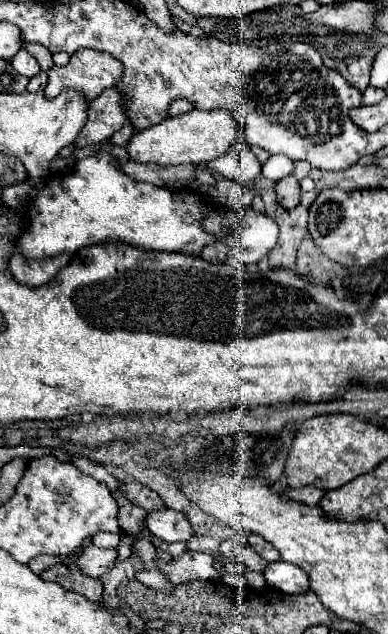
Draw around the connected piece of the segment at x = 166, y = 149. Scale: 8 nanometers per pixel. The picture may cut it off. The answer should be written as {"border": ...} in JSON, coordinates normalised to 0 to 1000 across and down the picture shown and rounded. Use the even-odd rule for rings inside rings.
{"border":[[[495,174],[485,180],[464,183],[433,183],[423,192],[351,208],[325,237],[335,243],[340,256],[356,259],[531,259],[572,243],[588,240],[588,233],[629,215],[624,192],[598,183],[588,174]]]}

